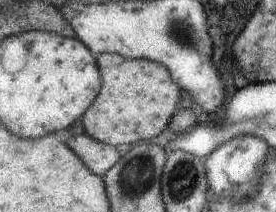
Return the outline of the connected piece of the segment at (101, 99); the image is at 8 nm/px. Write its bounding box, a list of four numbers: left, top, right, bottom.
[81,53,183,146]

